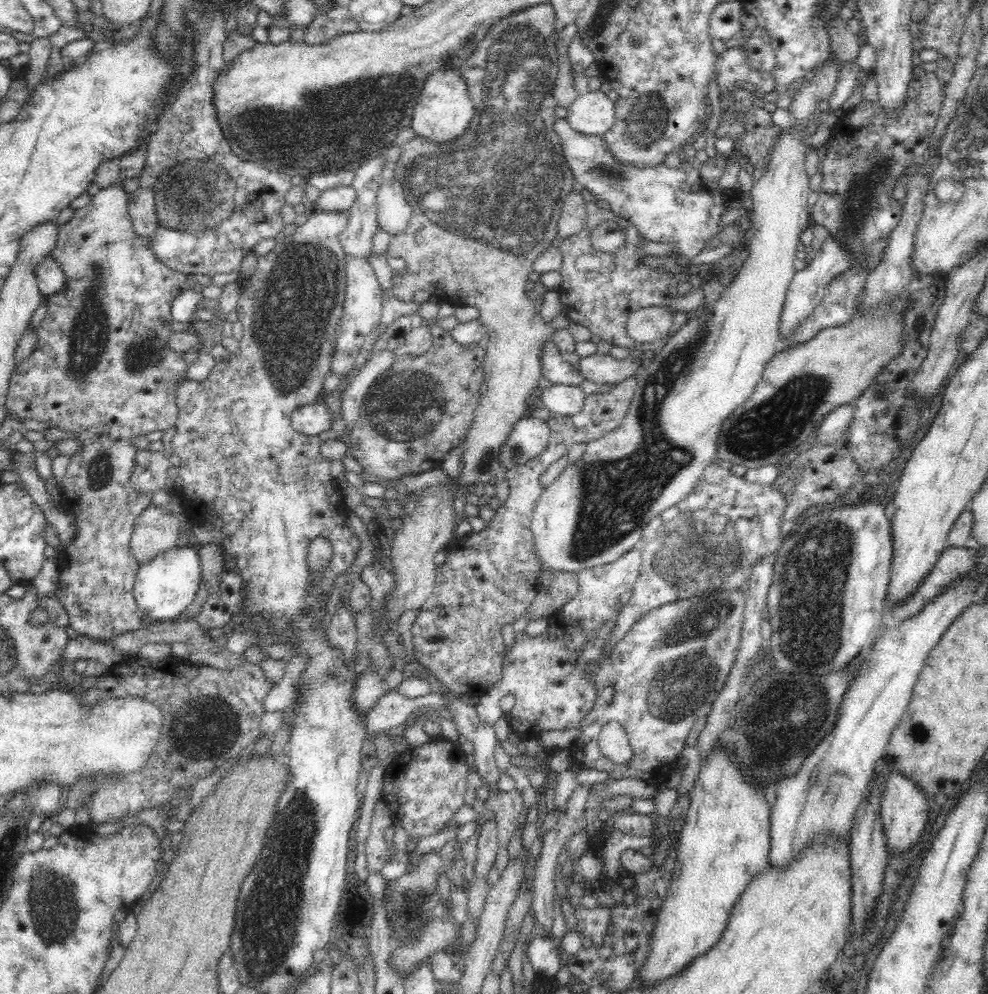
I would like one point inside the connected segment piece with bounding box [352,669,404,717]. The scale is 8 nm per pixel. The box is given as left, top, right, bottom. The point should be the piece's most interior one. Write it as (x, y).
(369, 687)

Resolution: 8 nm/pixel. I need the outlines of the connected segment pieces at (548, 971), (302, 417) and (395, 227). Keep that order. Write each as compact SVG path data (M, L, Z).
M538 936L526 942L524 957L528 959L537 976L554 978L560 966L556 952L556 944Z
M325 403L298 404L291 412L292 426L306 437L316 437L320 432L330 430L332 420Z
M386 177L377 195L377 227L391 238L404 234L413 217L413 210L405 198L405 190L393 177Z

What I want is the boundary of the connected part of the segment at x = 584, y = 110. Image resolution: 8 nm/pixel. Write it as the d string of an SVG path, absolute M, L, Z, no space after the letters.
M588 90L567 108L565 119L582 134L603 135L615 121L615 102L606 93Z

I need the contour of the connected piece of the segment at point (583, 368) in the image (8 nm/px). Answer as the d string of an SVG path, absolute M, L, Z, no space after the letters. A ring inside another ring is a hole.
M599 352L579 360L579 370L583 376L592 382L597 382L598 385L602 382L611 385L618 384L624 378L635 374L638 369L635 359L616 360L611 355L604 355Z

